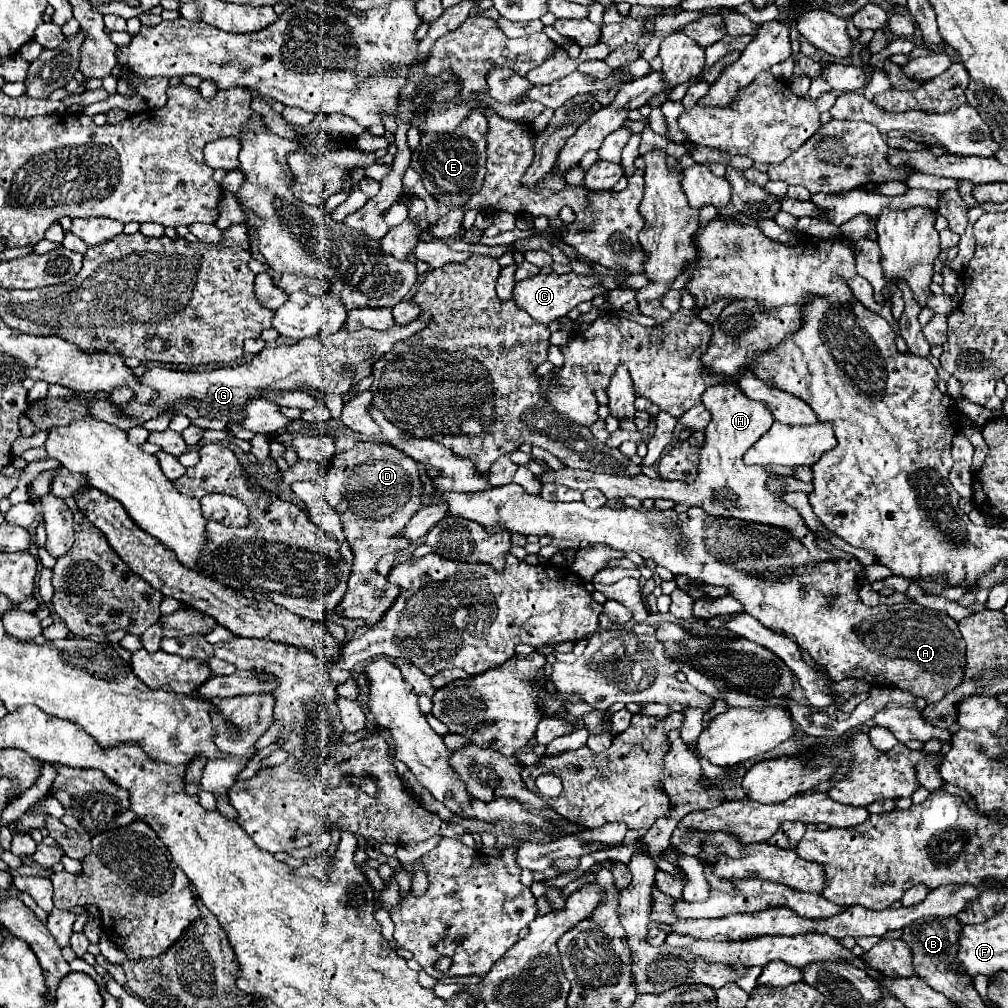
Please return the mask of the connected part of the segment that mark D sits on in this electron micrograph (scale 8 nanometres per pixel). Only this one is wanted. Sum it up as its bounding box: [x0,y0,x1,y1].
[321,442,423,624]

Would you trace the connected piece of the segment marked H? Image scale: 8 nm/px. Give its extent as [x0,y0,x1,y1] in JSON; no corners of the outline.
[537,378,831,562]

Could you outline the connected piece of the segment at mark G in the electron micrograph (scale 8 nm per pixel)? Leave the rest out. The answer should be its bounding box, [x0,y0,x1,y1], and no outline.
[27,314,429,430]

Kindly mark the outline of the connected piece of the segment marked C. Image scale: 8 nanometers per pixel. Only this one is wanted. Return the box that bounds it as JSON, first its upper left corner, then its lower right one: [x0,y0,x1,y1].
[513,272,617,324]

